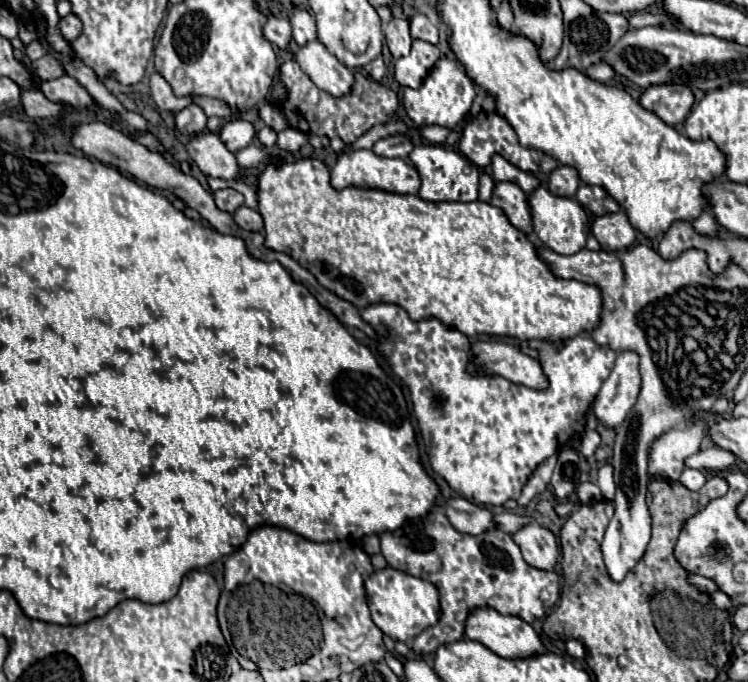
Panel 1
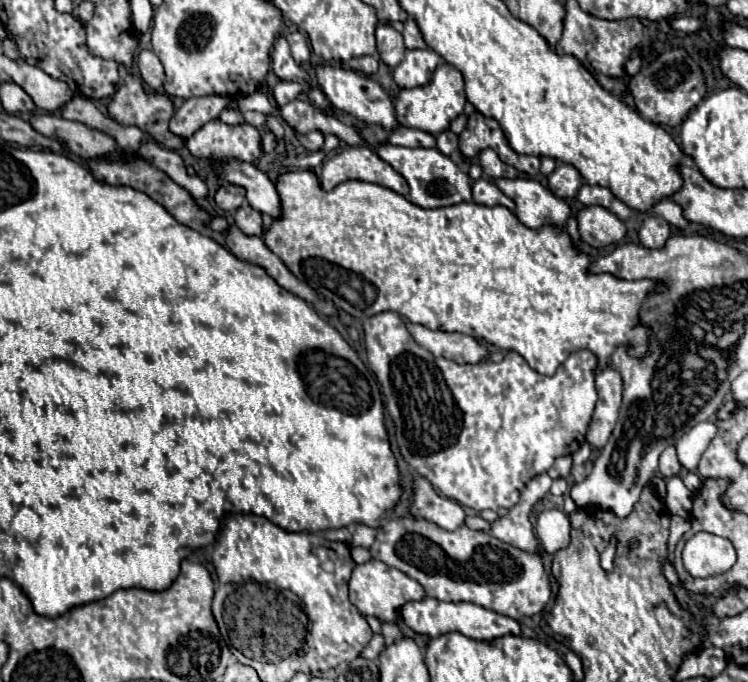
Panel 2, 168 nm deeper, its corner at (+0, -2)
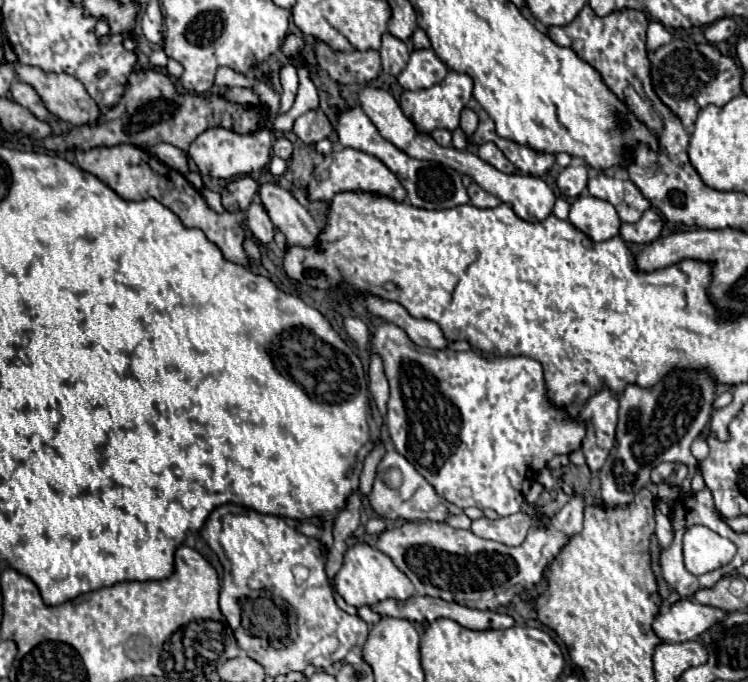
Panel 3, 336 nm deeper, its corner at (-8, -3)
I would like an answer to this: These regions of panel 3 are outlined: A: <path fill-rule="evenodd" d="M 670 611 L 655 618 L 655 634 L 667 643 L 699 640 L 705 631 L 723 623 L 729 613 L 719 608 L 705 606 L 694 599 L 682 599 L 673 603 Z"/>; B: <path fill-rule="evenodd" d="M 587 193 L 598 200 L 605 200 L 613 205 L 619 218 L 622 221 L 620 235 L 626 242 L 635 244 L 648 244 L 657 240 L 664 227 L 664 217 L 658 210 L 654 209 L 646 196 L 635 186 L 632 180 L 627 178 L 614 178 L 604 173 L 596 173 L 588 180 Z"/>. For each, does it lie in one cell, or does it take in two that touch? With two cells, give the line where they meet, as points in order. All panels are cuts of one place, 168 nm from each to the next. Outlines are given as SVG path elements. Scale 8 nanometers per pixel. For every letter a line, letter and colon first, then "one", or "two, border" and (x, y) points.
A: one
B: two, border (653, 209), (647, 209), (640, 219), (634, 223), (622, 223)

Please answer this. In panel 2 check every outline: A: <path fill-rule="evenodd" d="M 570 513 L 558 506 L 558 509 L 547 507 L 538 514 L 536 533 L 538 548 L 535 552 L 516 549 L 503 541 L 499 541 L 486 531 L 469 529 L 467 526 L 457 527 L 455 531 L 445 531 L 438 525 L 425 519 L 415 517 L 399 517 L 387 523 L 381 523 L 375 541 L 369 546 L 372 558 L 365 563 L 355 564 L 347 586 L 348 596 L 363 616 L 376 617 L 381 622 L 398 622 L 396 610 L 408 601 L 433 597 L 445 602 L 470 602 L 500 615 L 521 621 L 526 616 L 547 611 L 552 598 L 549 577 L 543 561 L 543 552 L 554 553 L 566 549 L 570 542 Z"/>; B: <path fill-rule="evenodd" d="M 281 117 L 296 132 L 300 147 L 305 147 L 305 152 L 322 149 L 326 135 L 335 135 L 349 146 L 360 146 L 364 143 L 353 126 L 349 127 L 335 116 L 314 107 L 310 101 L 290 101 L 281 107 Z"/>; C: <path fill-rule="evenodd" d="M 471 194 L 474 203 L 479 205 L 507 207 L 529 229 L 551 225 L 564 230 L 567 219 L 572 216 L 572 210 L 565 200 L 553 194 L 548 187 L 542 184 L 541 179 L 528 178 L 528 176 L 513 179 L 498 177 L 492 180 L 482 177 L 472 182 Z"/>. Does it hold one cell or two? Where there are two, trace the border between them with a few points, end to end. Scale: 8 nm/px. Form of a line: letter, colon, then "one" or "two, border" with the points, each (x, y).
A: two, border (371, 558), (395, 566), (414, 578), (425, 595)
B: two, border (296, 133), (305, 134), (312, 130), (318, 130), (323, 136)
C: two, border (490, 182), (512, 200), (514, 211)

